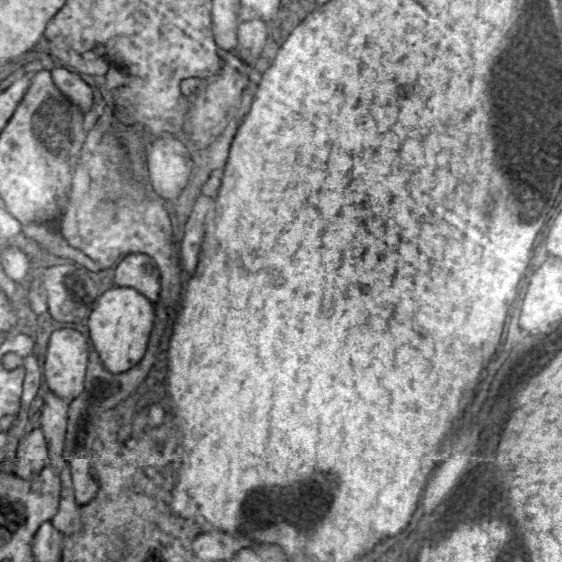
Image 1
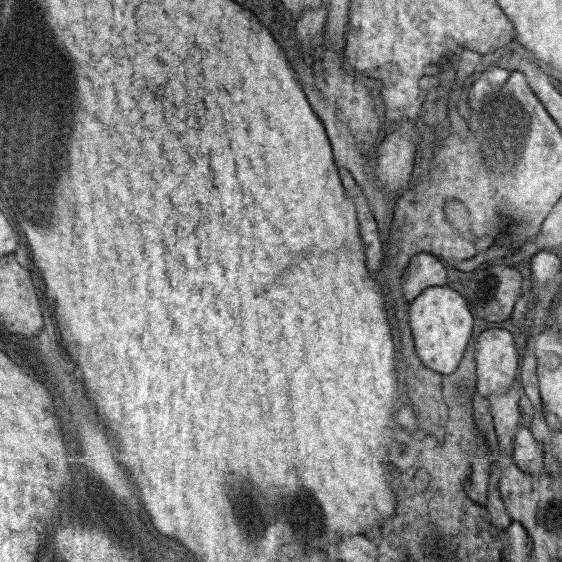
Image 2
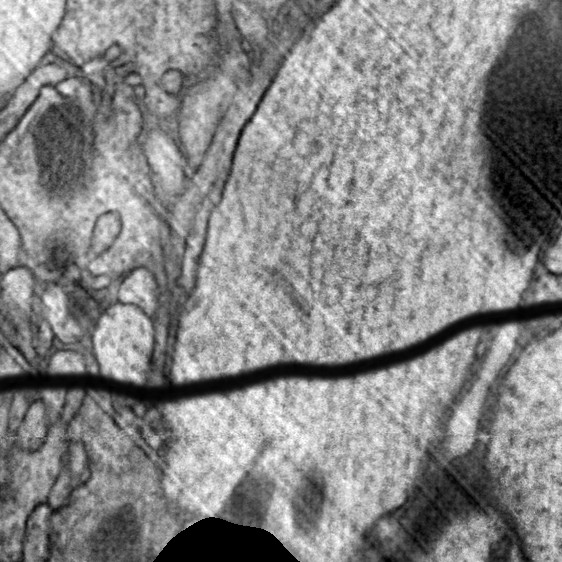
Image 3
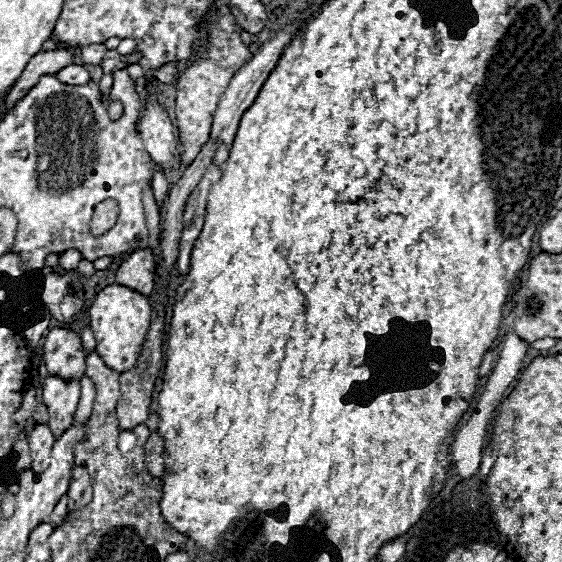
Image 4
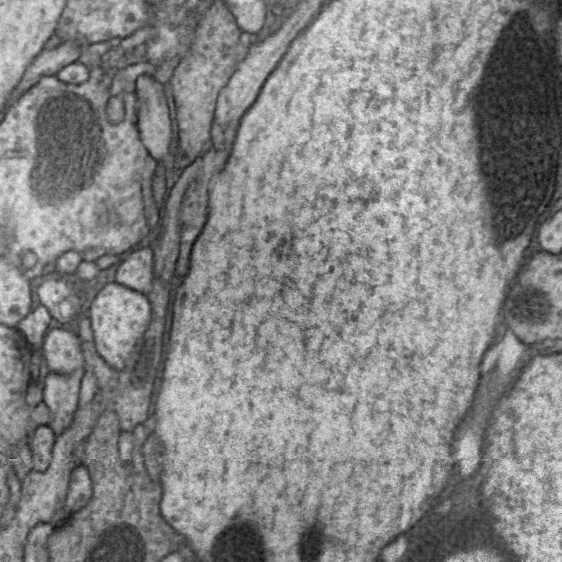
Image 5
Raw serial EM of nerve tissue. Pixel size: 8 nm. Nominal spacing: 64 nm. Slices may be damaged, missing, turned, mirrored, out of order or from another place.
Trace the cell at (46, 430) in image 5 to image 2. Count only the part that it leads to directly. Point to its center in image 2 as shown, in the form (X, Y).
(528, 455)

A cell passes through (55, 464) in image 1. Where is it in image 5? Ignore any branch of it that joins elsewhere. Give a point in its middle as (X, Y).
(61, 389)

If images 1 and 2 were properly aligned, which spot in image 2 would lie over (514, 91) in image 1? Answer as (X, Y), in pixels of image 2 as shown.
(47, 91)

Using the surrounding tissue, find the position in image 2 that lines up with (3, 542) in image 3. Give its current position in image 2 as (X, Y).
(556, 559)

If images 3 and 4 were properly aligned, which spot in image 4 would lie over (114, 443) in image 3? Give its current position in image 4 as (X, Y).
(117, 465)

